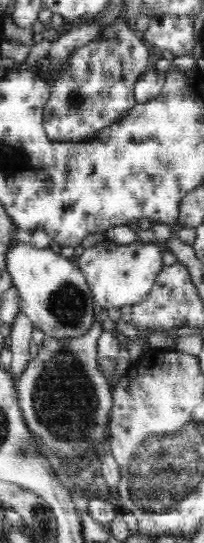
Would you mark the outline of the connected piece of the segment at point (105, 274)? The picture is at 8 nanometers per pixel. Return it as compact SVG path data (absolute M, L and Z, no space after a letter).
M150 234L147 240L139 240L126 245L102 241L84 249L82 254L76 256L75 259L86 277L94 304L105 309L121 308L135 305L148 296L158 273L164 266L162 251L164 247L160 246Z

